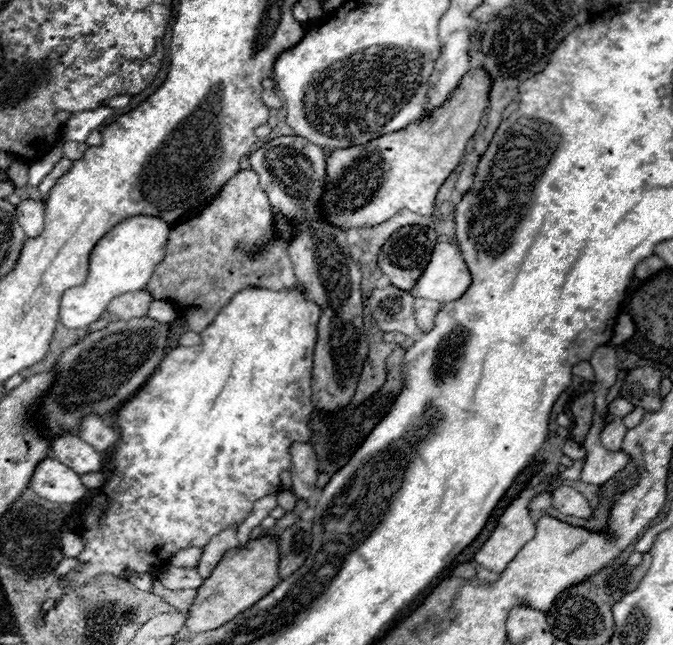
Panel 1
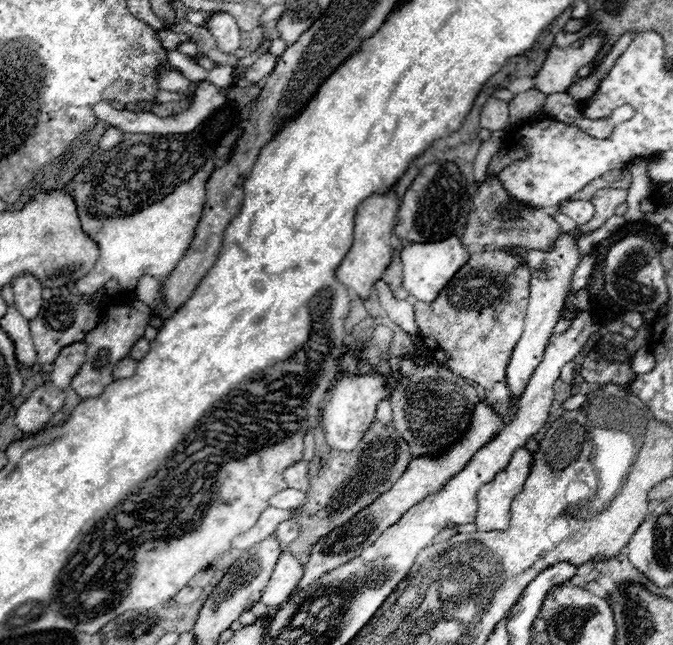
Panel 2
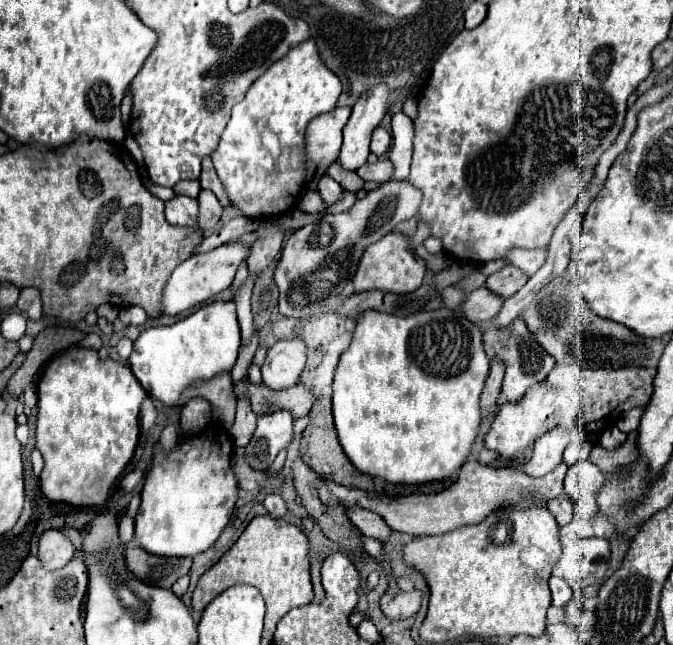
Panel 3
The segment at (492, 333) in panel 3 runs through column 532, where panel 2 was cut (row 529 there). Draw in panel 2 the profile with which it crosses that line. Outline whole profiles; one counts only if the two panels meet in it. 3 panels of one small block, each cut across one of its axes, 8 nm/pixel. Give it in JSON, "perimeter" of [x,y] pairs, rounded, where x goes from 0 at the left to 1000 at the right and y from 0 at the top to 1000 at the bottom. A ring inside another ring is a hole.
{"perimeter":[[[713,623],[710,633],[704,636],[704,651],[701,651],[701,660],[698,660],[698,670],[681,685],[675,688],[675,695],[669,695],[663,704],[651,707],[651,710],[621,710],[621,713],[612,713],[603,726],[603,732],[594,738],[594,744],[579,757],[579,763],[568,766],[553,784],[547,784],[544,791],[538,791],[535,797],[529,797],[520,809],[514,809],[511,816],[505,816],[502,822],[496,822],[490,831],[478,834],[467,850],[464,850],[464,859],[461,859],[461,868],[455,874],[455,884],[452,884],[452,893],[443,905],[440,915],[449,915],[452,909],[461,909],[467,899],[473,899],[478,890],[484,890],[490,881],[502,881],[508,874],[514,874],[517,868],[523,868],[526,862],[532,862],[544,847],[556,843],[556,837],[579,816],[579,812],[588,812],[600,794],[606,794],[615,781],[621,781],[624,775],[630,775],[636,766],[654,760],[663,744],[669,744],[678,732],[684,732],[695,716],[698,710],[719,691],[728,685],[728,679],[746,664],[746,654],[743,648],[719,626]]]}

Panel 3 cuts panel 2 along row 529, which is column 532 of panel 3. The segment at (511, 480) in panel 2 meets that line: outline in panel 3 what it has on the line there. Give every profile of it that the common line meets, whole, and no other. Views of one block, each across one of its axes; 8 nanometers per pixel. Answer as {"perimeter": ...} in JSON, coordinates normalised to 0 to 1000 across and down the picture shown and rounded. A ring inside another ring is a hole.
{"perimeter":[[[695,713],[684,726],[681,744],[660,763],[651,766],[618,766],[618,769],[600,769],[600,772],[550,772],[538,760],[523,760],[514,753],[502,753],[496,747],[481,744],[475,757],[475,772],[487,781],[508,781],[508,784],[538,784],[559,797],[565,797],[574,812],[582,822],[606,825],[618,831],[636,831],[636,828],[663,828],[675,819],[713,812],[719,803],[725,803],[734,791],[743,788],[790,788],[790,784],[811,784],[814,775],[829,772],[838,766],[838,741],[841,741],[844,722],[835,716],[808,741],[790,741],[776,729],[767,726],[731,726],[716,722],[704,713]]]}

